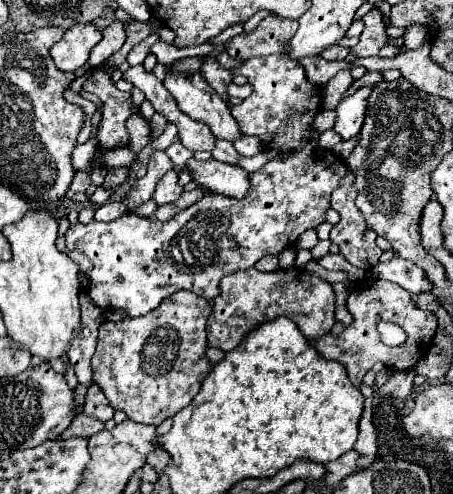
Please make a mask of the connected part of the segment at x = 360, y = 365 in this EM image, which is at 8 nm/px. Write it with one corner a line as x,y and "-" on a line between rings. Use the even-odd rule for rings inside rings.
377,278
359,280
353,284
345,306
347,306
349,314
353,316
353,322
339,336
335,336
335,346
329,346
329,334
309,340
309,344
317,352
321,352
327,360
339,360
347,368
347,374
349,374
349,380
353,386
359,386
363,382
363,376
367,374
367,370
371,370
373,364
377,364
377,362
385,364
391,370
411,370
429,352
433,336
437,332
437,318
429,310
419,310
413,304
411,294
407,290
399,288
397,284
391,284
387,280
377,280
-
381,320
399,324
407,332
407,342
403,346
395,346
395,348
385,346
377,334
377,324

